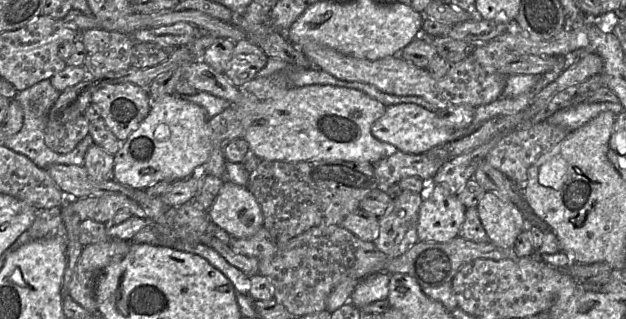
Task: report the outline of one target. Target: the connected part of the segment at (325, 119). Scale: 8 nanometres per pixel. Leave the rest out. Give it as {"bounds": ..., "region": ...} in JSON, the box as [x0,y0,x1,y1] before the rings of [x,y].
{"bounds":[183,61,397,164],"region":[[[204,61],[188,63],[183,79],[198,91],[223,98],[235,106],[240,113],[249,150],[261,160],[297,162],[336,159],[375,164],[397,150],[371,133],[372,124],[385,114],[387,107],[358,89],[306,85],[291,87],[282,98],[260,101],[241,92],[225,74],[217,72]]]}

